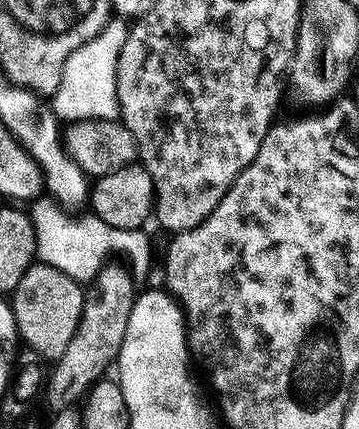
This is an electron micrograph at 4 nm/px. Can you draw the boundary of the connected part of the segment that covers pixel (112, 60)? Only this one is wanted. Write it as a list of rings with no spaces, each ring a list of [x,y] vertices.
[[[115,16],[108,21],[106,28],[93,40],[89,40],[81,48],[77,48],[65,60],[65,68],[61,72],[61,82],[56,87],[53,101],[53,113],[56,119],[64,120],[68,123],[85,122],[90,118],[98,120],[115,120],[119,118],[119,101],[115,95],[115,69],[119,63],[119,53],[127,39],[128,23],[122,17]]]

